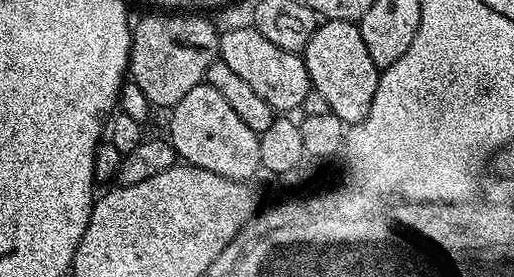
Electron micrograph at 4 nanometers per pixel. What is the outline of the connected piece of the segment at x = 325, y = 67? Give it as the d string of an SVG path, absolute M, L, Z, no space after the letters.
M324 21L316 25L307 49L302 51L301 57L307 66L312 87L317 92L321 92L321 96L325 96L332 114L341 116L341 120L345 120L348 124L360 122L365 120L365 116L369 116L369 108L373 105L373 92L377 92L381 72L373 64L373 59L369 57L369 51L365 48L365 40L361 40L361 32L356 23Z

